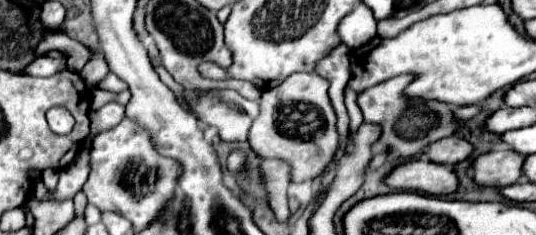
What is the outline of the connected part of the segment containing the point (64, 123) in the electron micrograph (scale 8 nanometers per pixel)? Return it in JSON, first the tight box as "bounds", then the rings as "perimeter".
{"bounds":[46,108,74,135],"perimeter":[[[51,108],[46,113],[46,119],[50,129],[58,135],[64,135],[64,133],[70,133],[72,127],[74,127],[74,117],[70,115],[70,112],[65,108],[57,109]]]}

